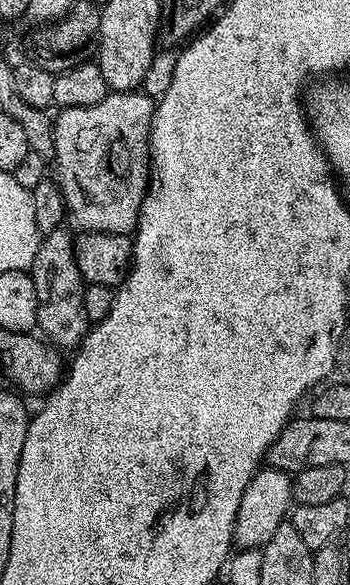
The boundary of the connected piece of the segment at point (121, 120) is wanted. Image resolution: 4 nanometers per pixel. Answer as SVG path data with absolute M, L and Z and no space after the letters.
M141 90L115 91L106 95L96 105L91 107L64 107L53 116L54 154L52 163L58 166L57 182L60 184L66 198L66 209L71 220L79 223L82 231L99 231L100 233L116 233L117 235L130 235L138 225L138 214L142 208L142 198L146 196L146 184L150 181L150 126L156 103L149 95Z

